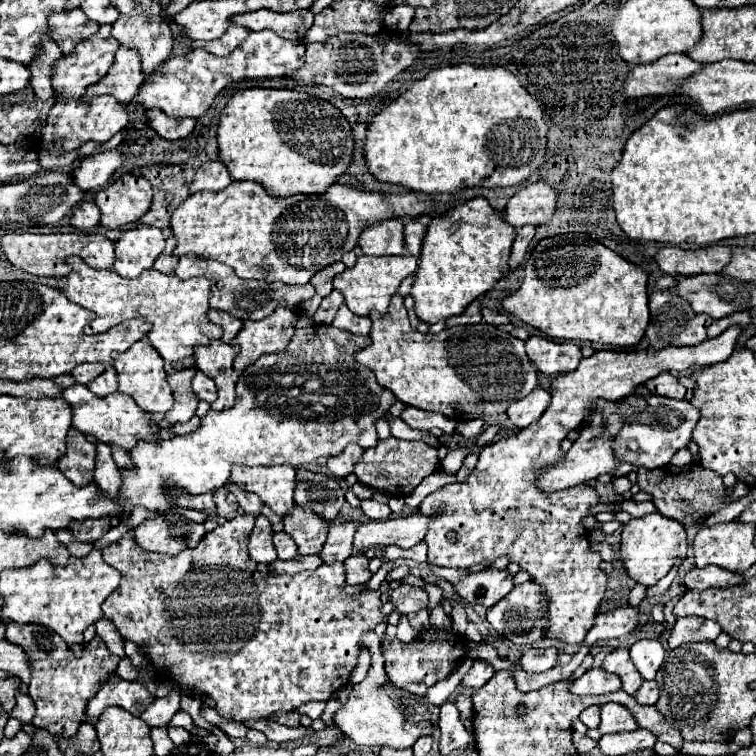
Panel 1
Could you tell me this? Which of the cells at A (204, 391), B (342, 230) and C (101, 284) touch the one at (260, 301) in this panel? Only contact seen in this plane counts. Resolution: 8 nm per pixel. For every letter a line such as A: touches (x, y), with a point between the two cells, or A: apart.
A: apart
B: touches (239, 276)
C: touches (199, 276)

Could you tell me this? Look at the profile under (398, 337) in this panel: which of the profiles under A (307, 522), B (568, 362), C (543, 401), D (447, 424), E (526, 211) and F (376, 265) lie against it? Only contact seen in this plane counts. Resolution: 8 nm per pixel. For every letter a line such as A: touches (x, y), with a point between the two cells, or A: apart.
A: apart
B: touches (529, 357)
C: touches (515, 401)
D: touches (433, 411)
E: apart
F: touches (387, 309)

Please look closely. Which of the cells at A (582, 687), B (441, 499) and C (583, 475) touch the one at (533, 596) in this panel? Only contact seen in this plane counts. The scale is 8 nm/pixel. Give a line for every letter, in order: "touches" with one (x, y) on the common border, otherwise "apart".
A: apart
B: touches (547, 605)
C: apart

